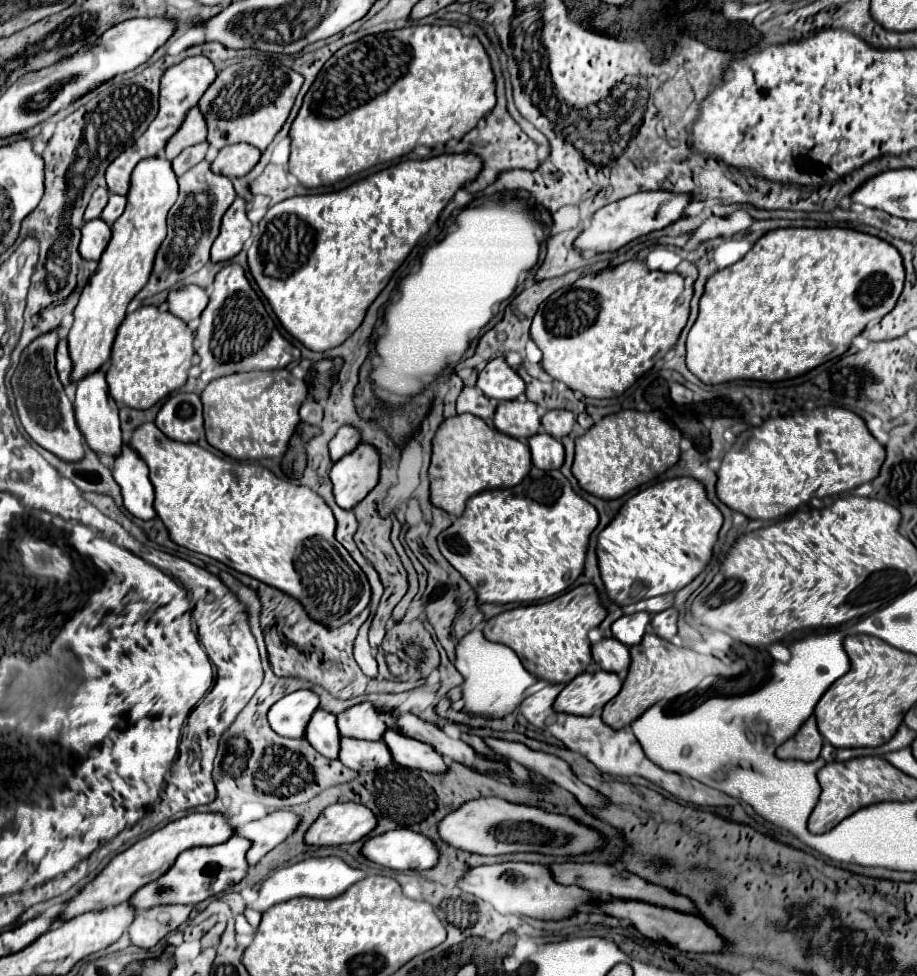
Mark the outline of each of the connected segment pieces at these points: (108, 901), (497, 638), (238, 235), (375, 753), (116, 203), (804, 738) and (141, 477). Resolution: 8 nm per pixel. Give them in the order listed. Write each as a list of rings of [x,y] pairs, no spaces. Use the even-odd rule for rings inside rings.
[[[191,813],[177,821],[167,823],[155,833],[139,839],[135,845],[131,845],[123,853],[115,855],[111,863],[89,885],[85,885],[81,893],[77,893],[69,901],[69,905],[61,913],[61,921],[67,921],[73,915],[81,915],[85,911],[99,911],[99,909],[117,905],[121,901],[129,901],[129,895],[135,895],[145,883],[169,871],[169,867],[175,863],[179,853],[183,853],[185,849],[193,849],[193,847],[203,847],[203,845],[209,847],[209,845],[225,843],[227,839],[233,837],[233,829],[235,827],[229,823],[227,815],[223,813]]]
[[[579,585],[551,601],[537,605],[521,605],[491,617],[483,629],[485,639],[511,647],[525,669],[537,679],[549,683],[569,683],[583,673],[591,663],[589,629],[597,627],[605,619],[607,611],[599,603],[597,589],[593,585]]]
[[[237,197],[223,215],[221,233],[211,247],[211,261],[213,263],[231,261],[243,249],[245,241],[251,237],[251,229],[253,225],[245,215],[245,199]]]
[[[341,739],[339,759],[343,765],[355,771],[377,771],[381,767],[389,767],[391,755],[389,747],[381,741],[357,741],[357,739]]]
[[[109,195],[109,203],[107,203],[107,207],[103,209],[101,219],[107,221],[109,225],[113,225],[115,219],[123,213],[125,203],[127,203],[127,197],[123,197],[123,195]]]
[[[811,715],[801,729],[787,739],[779,749],[777,749],[777,757],[779,759],[801,759],[801,761],[815,761],[821,753],[821,733],[817,731],[817,723],[815,717]]]
[[[125,441],[121,453],[113,457],[111,473],[121,487],[125,509],[131,515],[147,521],[155,517],[153,485],[149,481],[149,467],[145,467],[145,461],[135,453],[137,451],[129,447],[129,441]]]

